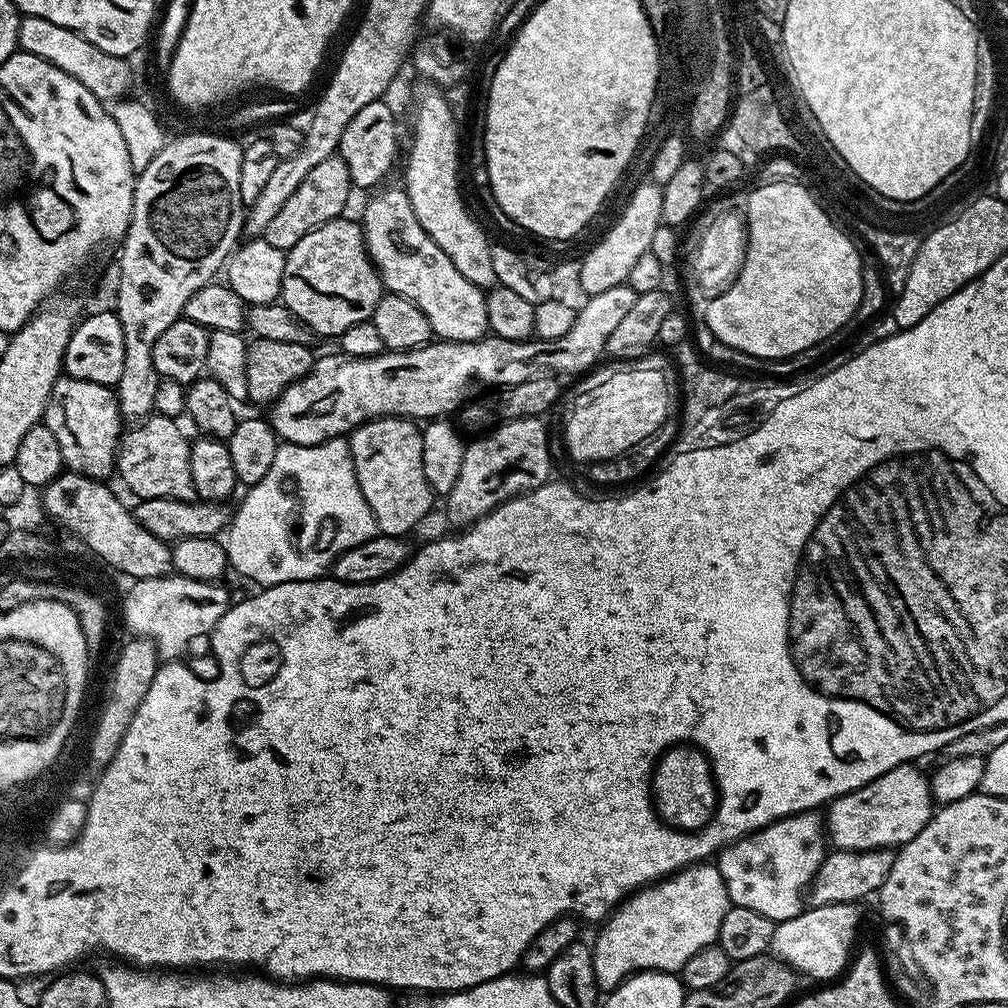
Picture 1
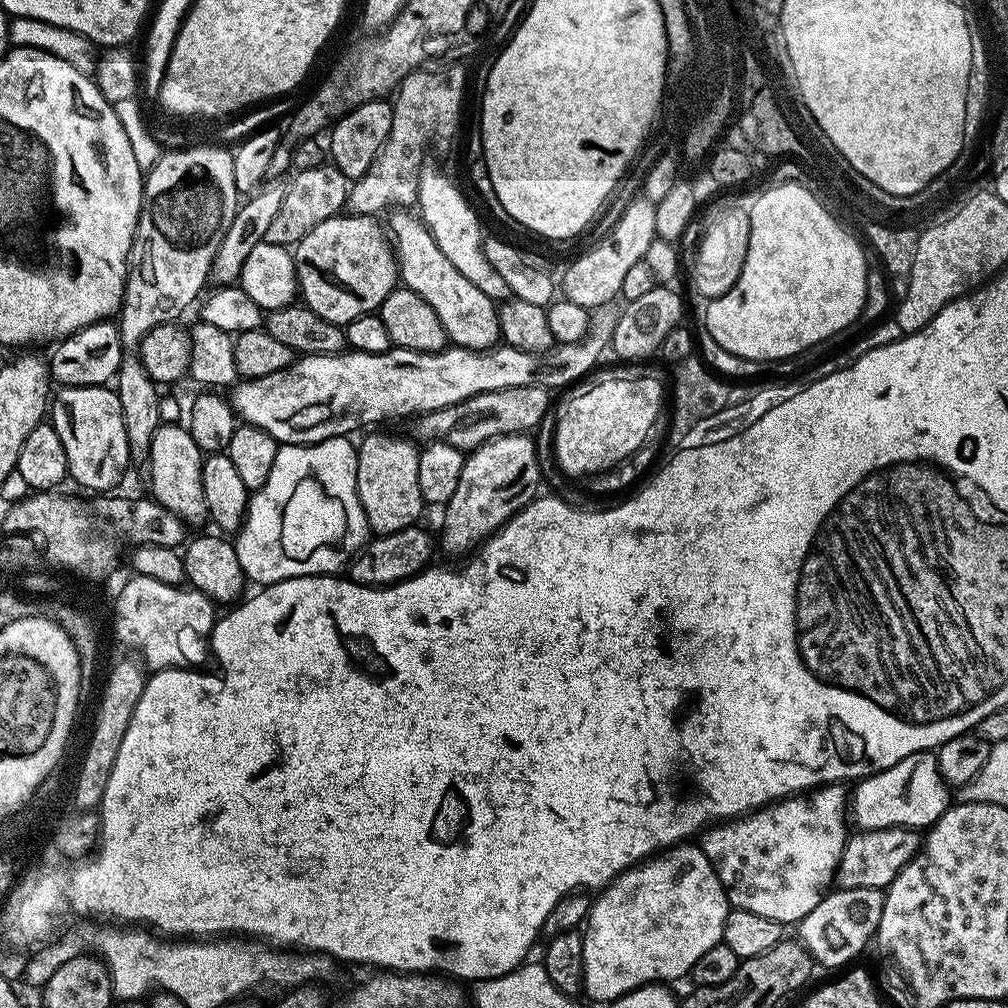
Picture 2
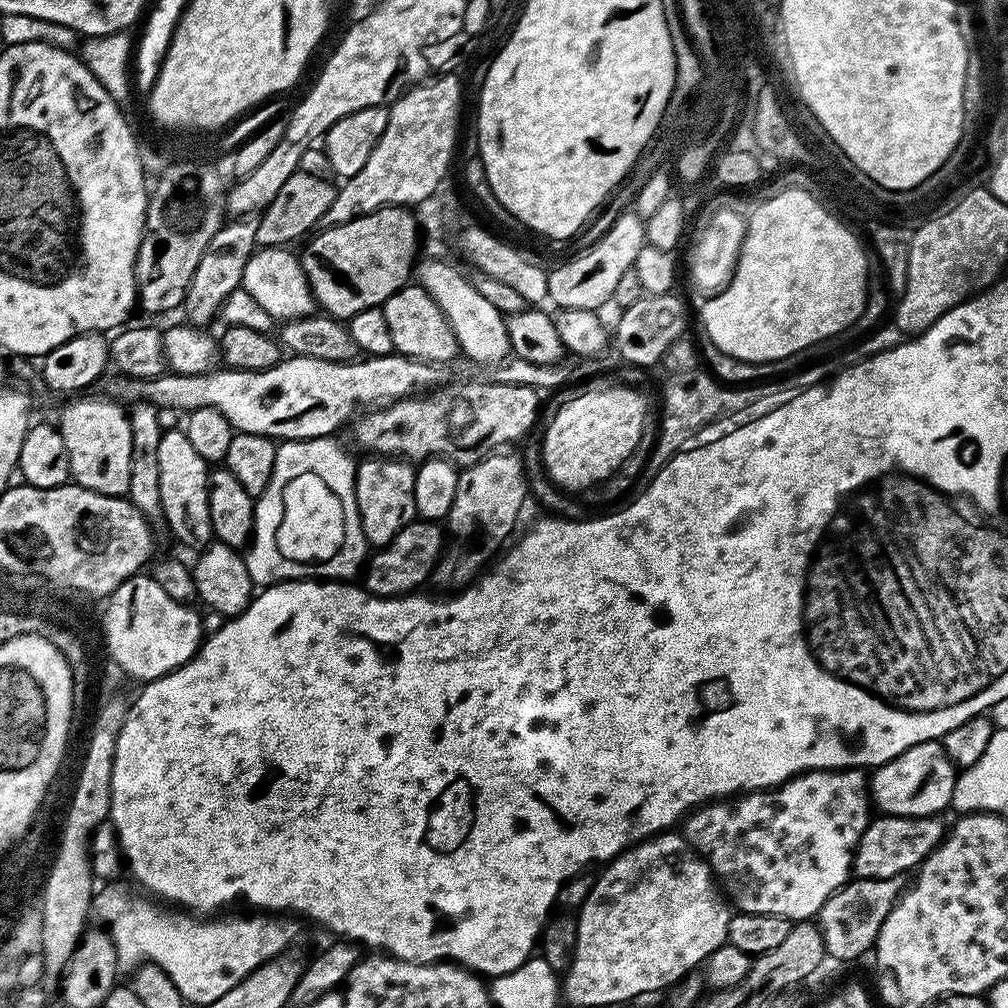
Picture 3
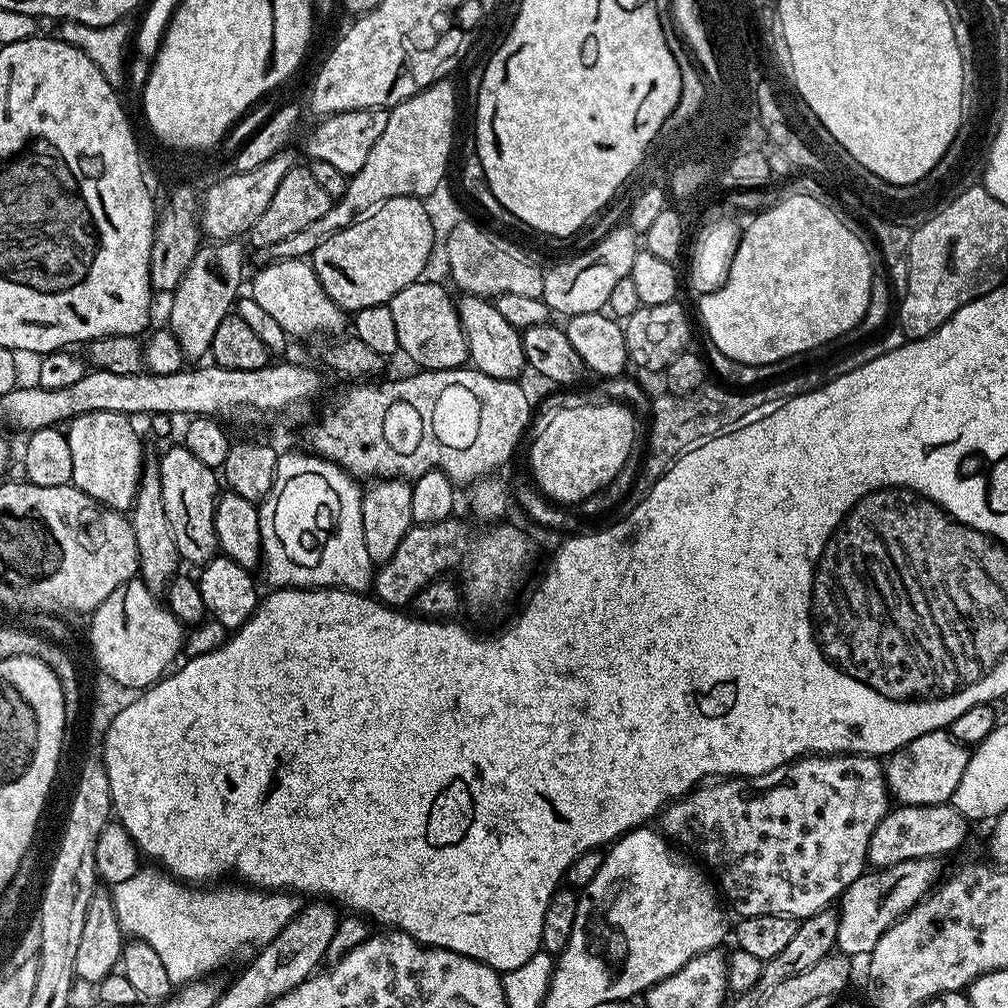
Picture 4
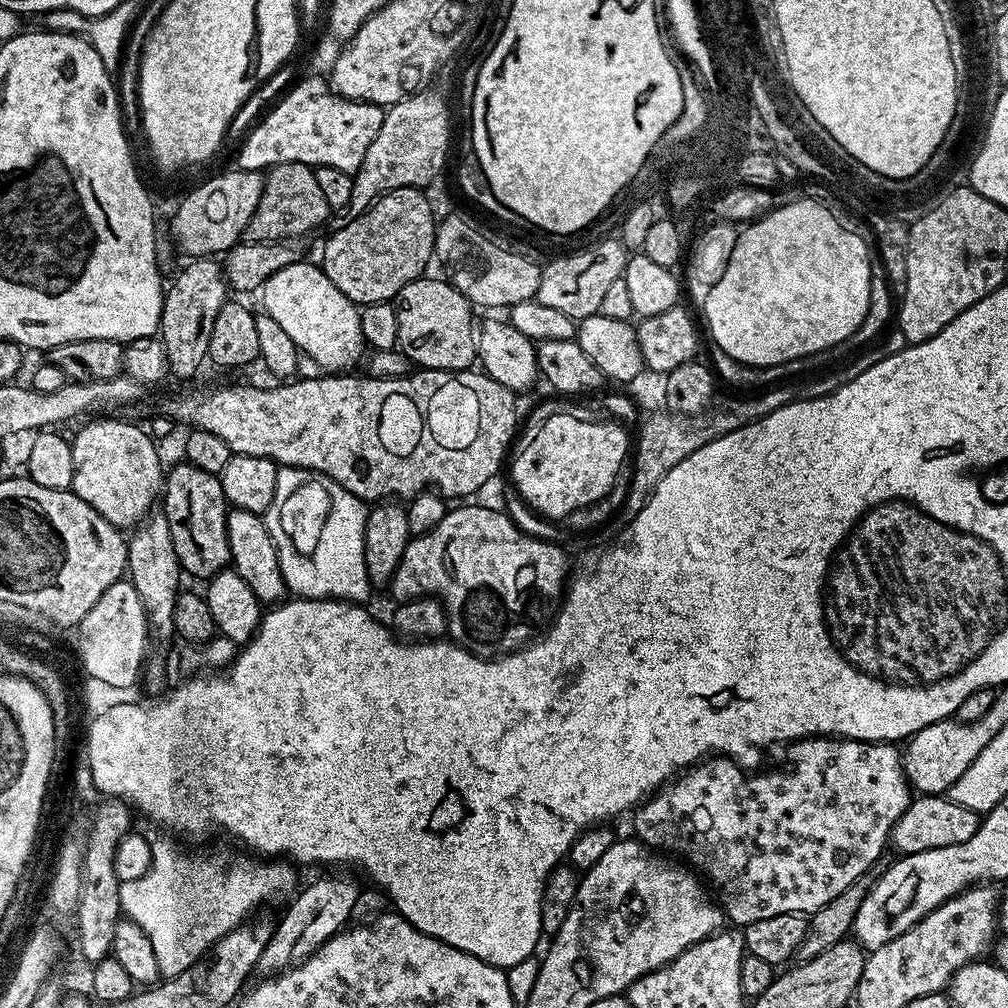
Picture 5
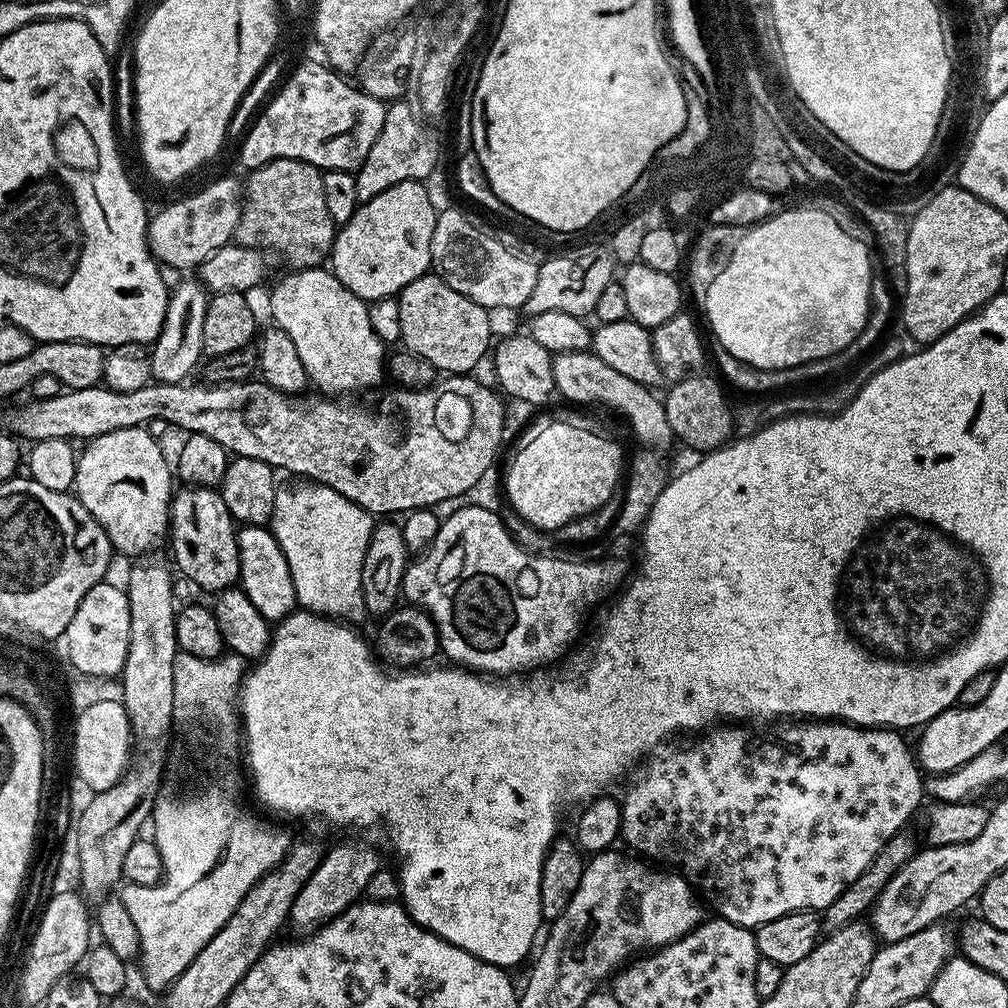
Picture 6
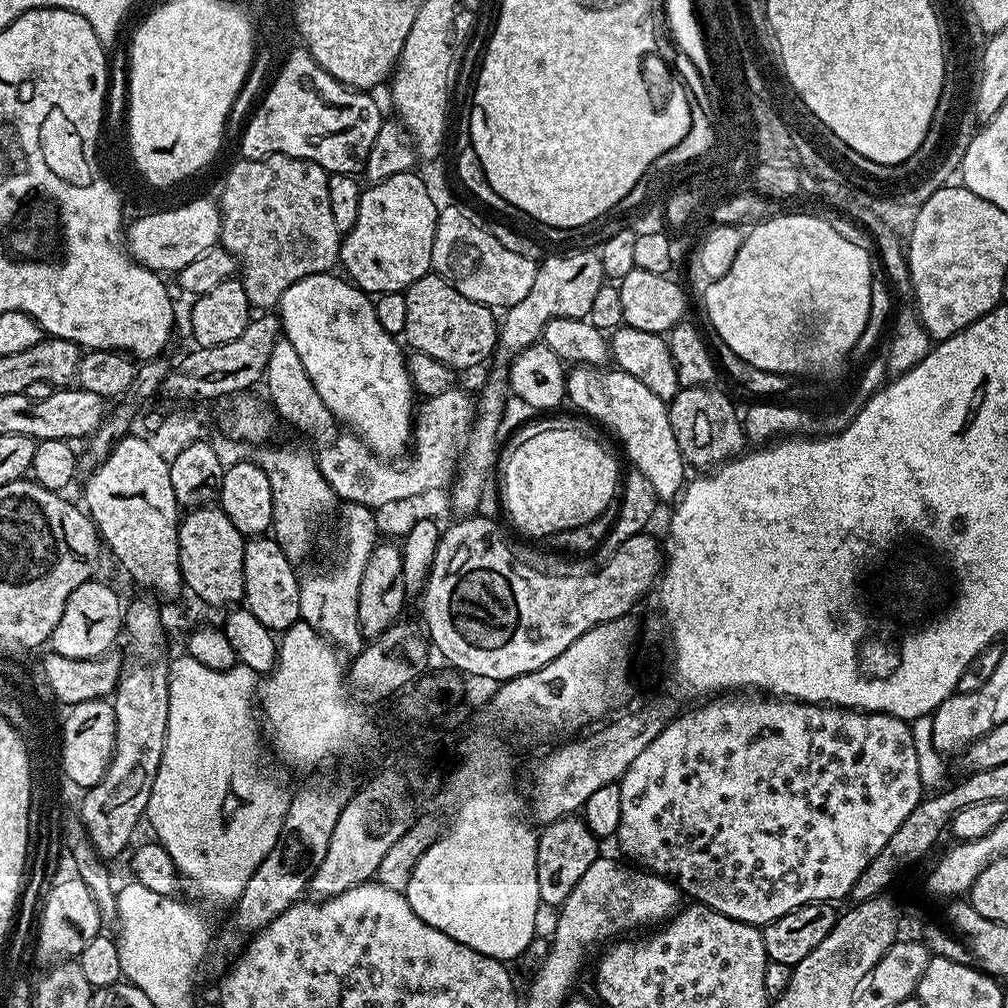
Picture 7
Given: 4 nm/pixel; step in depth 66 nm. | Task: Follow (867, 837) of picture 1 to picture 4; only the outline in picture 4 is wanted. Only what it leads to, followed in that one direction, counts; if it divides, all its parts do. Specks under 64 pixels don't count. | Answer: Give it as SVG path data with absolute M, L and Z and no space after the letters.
M947 731L922 734L922 738L914 738L914 742L887 757L884 777L888 780L889 793L895 799L897 796L900 804L910 806L947 804L954 790L958 790L958 778L962 778L962 770L966 770L969 755L969 749L953 740Z

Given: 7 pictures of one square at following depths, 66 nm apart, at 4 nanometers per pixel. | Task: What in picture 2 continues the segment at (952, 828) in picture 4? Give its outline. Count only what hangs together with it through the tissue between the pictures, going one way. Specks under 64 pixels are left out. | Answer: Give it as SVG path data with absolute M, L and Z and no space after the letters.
M883 828L869 832L856 830L851 833L842 850L842 858L836 867L835 883L846 890L878 888L887 890L894 878L916 857L922 836L914 828Z

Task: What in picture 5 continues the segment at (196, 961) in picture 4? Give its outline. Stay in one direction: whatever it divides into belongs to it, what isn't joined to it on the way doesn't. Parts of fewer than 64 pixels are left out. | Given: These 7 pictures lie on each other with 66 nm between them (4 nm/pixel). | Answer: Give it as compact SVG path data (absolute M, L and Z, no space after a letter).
M153 839L150 847L152 865L146 875L134 878L134 882L120 882L120 910L127 919L137 923L150 938L160 976L164 978L182 974L182 970L200 959L226 933L249 919L259 909L256 908L259 904L264 904L267 900L288 902L298 891L295 872L297 869L288 862L265 862L260 858L247 860L244 856L231 856L228 852L222 853L221 856L187 856L178 845L171 844L168 840Z

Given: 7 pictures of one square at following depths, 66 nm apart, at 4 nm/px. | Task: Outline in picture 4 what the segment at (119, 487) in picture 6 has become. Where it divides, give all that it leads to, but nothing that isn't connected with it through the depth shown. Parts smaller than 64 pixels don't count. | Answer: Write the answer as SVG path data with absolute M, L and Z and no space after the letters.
M91 412L77 416L66 428L74 462L72 484L107 508L128 510L136 500L146 448L140 445L140 436L132 424L129 417L117 412Z

